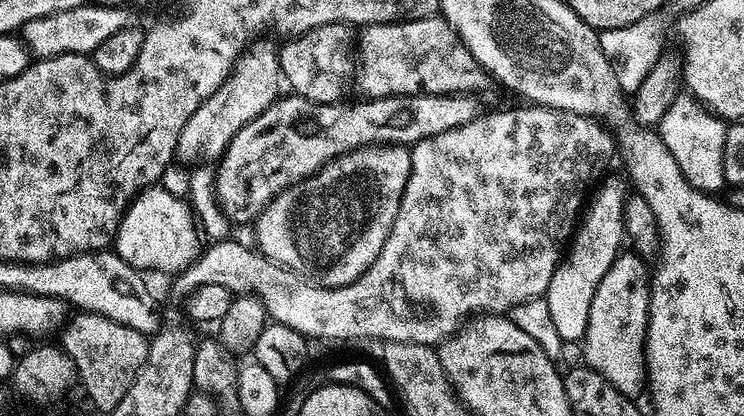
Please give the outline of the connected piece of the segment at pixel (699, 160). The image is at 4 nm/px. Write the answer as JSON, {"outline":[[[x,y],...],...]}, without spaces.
{"outline":[[[673,99],[672,105],[666,110],[666,114],[660,117],[658,136],[664,145],[674,154],[674,162],[678,162],[681,174],[699,192],[716,194],[716,191],[726,180],[726,168],[724,172],[724,147],[728,144],[728,132],[725,121],[713,116],[699,100]]]}

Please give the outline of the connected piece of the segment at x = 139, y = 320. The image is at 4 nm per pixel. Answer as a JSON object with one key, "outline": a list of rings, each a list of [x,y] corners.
{"outline":[[[98,250],[93,254],[79,254],[43,264],[13,263],[8,272],[16,272],[12,280],[38,292],[55,292],[58,298],[69,300],[76,310],[97,312],[99,316],[118,322],[137,334],[157,331],[156,300],[149,291],[145,277],[127,264],[115,250]]]}

